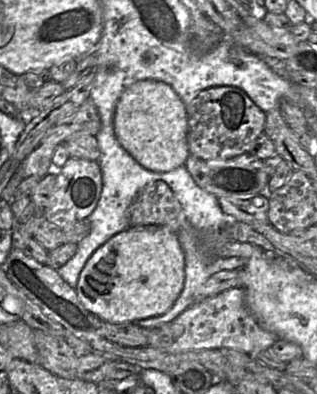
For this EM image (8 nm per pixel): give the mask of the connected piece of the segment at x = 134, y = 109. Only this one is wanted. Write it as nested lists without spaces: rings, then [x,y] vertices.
[[[140,80],[124,90],[114,115],[114,132],[121,146],[145,169],[168,172],[185,166],[190,156],[186,105],[167,83]]]

